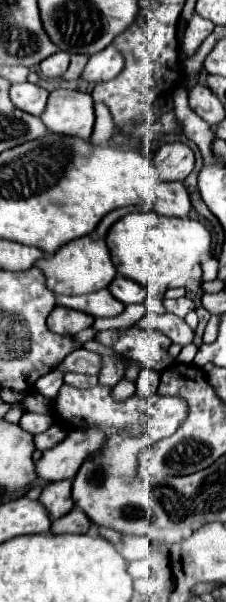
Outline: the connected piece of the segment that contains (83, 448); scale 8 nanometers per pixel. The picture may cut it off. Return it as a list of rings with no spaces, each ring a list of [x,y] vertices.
[[[80,429],[72,431],[62,443],[46,449],[36,461],[36,475],[48,483],[72,479],[82,465],[82,461],[100,449],[104,435],[98,429]]]

